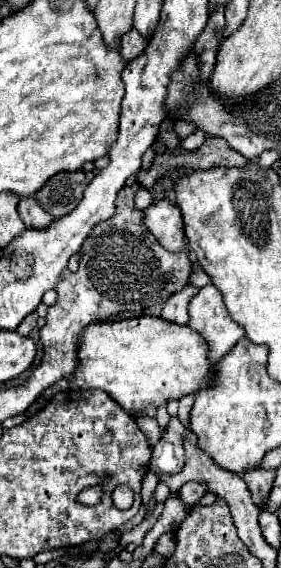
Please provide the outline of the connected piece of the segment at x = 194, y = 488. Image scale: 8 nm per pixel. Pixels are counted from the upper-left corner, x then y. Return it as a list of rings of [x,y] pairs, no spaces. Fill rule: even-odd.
[[[190,481],[190,483],[184,483],[184,485],[180,487],[178,495],[180,495],[180,501],[182,501],[182,503],[186,503],[186,505],[194,505],[194,503],[204,495],[204,491],[206,491],[206,489],[204,489],[200,483]]]

